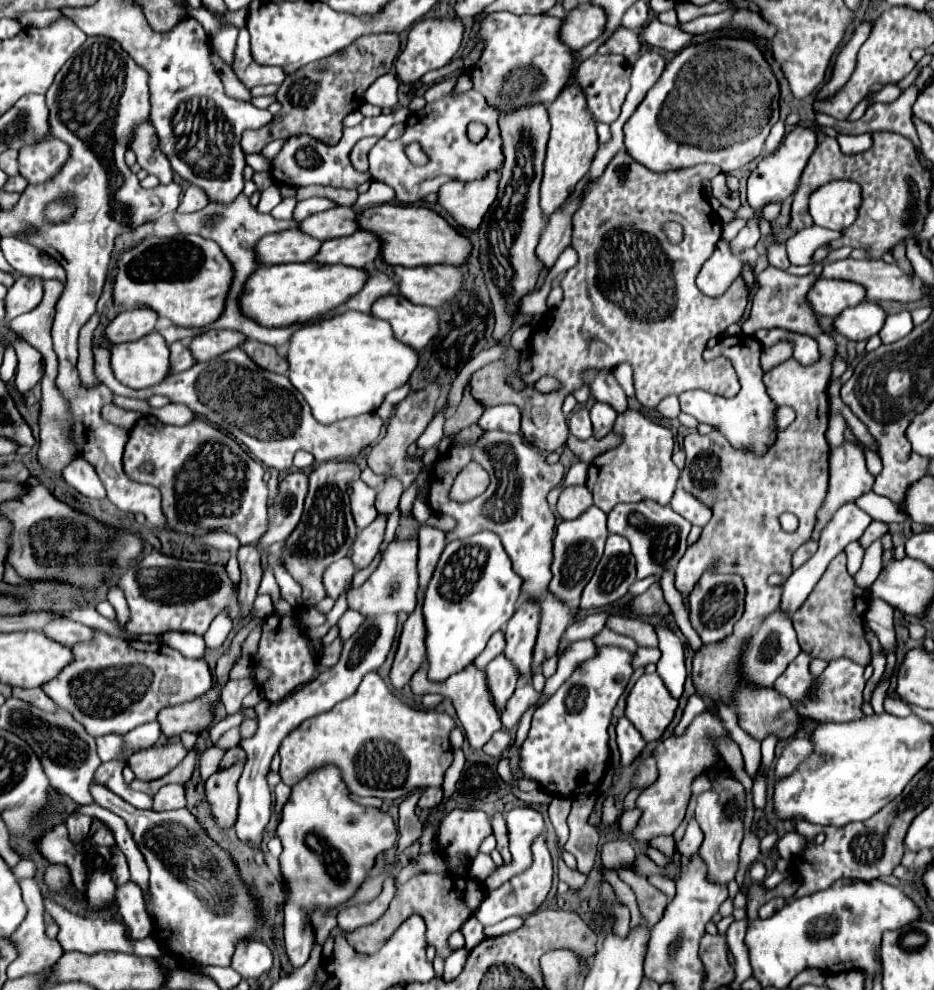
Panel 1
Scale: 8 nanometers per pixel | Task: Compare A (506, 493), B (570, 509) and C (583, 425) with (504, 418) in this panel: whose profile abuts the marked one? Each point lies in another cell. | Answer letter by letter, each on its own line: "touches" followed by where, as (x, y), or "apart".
A: touches (503, 431)
B: apart
C: apart

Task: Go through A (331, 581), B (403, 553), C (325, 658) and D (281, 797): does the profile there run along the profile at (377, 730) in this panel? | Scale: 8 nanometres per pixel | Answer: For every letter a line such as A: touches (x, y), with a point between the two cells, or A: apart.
A: apart
B: touches (325, 711)
C: apart
D: touches (286, 784)

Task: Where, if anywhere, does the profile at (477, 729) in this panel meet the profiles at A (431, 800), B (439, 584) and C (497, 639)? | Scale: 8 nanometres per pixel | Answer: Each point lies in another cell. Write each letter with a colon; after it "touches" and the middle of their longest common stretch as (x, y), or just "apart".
A: apart
B: touches (448, 676)
C: touches (477, 667)

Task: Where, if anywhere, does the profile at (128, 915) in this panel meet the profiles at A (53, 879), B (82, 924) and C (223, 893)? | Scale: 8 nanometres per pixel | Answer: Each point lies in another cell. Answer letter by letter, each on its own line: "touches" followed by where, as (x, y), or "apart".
A: apart
B: touches (129, 932)
C: touches (149, 913)

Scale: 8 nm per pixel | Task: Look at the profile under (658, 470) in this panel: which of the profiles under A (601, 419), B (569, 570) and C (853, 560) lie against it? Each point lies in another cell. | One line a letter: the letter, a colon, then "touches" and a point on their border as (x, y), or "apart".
A: touches (614, 422)
B: touches (600, 509)
C: apart

